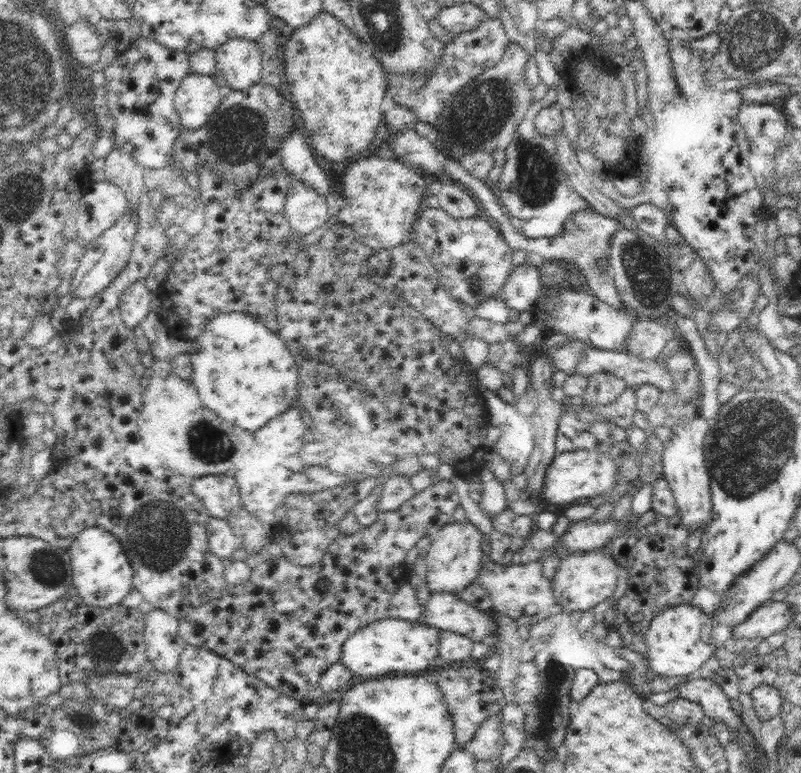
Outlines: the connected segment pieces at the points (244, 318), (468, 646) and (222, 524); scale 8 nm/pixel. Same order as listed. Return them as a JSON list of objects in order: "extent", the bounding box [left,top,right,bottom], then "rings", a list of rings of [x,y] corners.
[{"extent":[178,312,299,435],"rings":[[[223,312],[214,315],[195,339],[178,350],[192,368],[188,378],[198,388],[202,402],[220,418],[236,424],[238,430],[245,431],[248,435],[262,428],[297,401],[299,374],[286,341],[280,338],[273,324],[263,323],[248,313]]]},{"extent":[437,630,486,665],"rings":[[[440,630],[437,636],[439,665],[464,662],[479,655],[486,655],[470,638],[457,632]]]},{"extent":[207,517,241,559],"rings":[[[210,517],[207,528],[210,550],[221,559],[232,559],[241,545],[241,538],[234,535],[230,521]]]}]

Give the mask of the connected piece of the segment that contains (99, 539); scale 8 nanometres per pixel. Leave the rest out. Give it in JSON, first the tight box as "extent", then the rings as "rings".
{"extent":[66,526,134,608],"rings":[[[98,526],[86,528],[66,549],[72,565],[72,586],[78,590],[81,600],[86,604],[106,608],[122,602],[122,598],[128,598],[126,594],[132,590],[134,570],[122,544],[109,531]]]}

